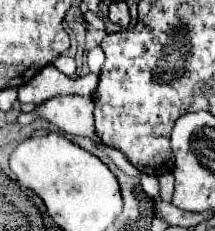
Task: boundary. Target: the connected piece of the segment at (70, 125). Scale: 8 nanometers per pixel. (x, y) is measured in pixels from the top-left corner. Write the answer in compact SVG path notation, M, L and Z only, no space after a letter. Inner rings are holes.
M55 96L47 100L45 104L37 106L37 110L31 114L21 112L17 116L17 122L29 124L37 116L41 116L69 134L79 134L79 136L87 136L93 140L95 138L93 108L95 108L93 100L85 96Z

